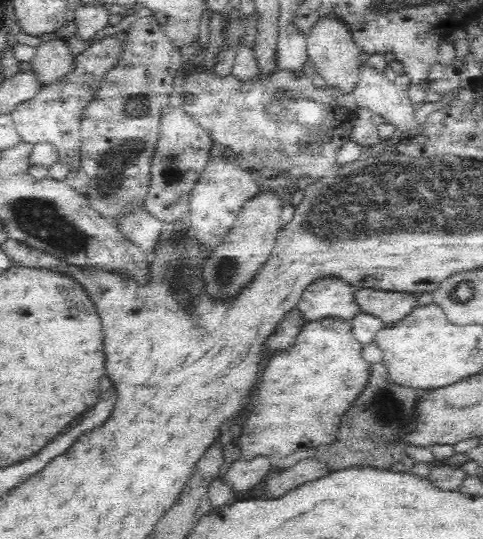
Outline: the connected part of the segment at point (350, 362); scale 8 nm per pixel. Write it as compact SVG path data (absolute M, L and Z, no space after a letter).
M329 317L306 323L295 343L289 349L273 355L261 373L261 379L257 383L257 399L261 405L255 407L248 418L253 419L253 415L257 415L257 419L253 419L253 423L247 423L239 437L240 459L243 461L251 461L255 457L269 457L275 461L303 447L319 447L335 441L341 415L347 411L349 403L353 403L353 399L361 393L363 381L369 377L369 365L361 359L361 345L351 337L349 321Z

